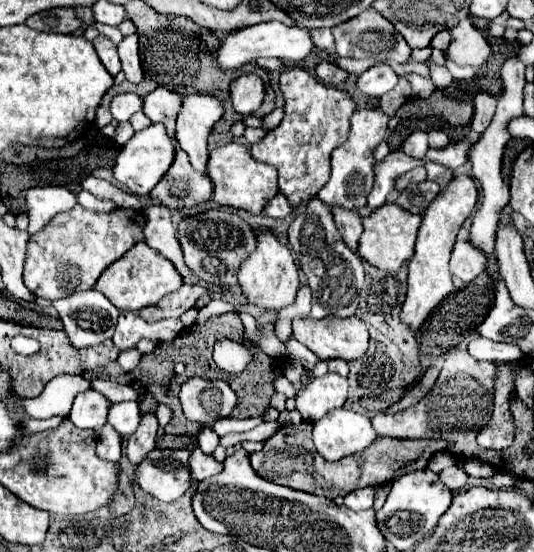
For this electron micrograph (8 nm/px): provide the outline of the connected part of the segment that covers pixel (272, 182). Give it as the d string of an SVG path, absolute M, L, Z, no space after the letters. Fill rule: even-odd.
M227 143L215 151L211 151L207 161L207 175L215 185L213 201L217 205L245 209L249 213L261 213L265 203L277 195L277 169L267 163L255 161L247 147L241 143Z

